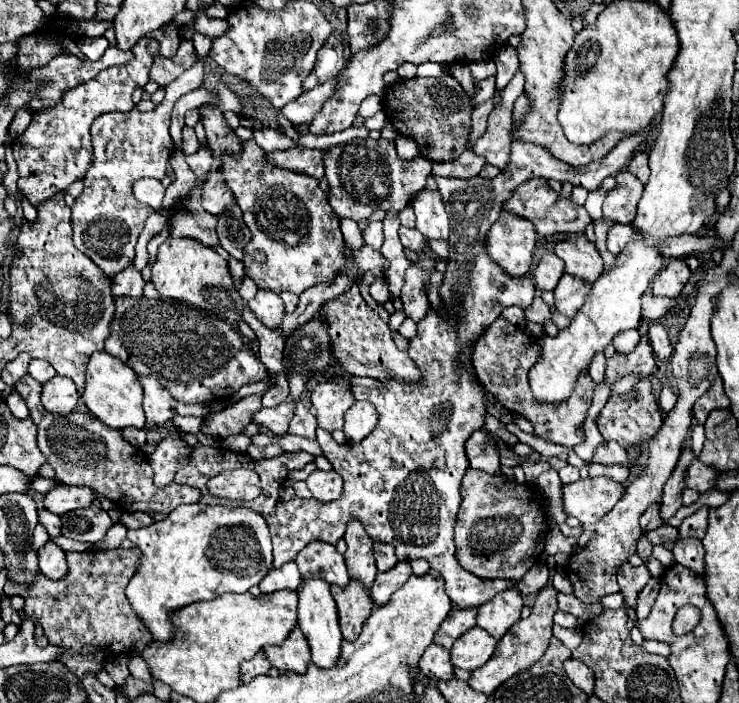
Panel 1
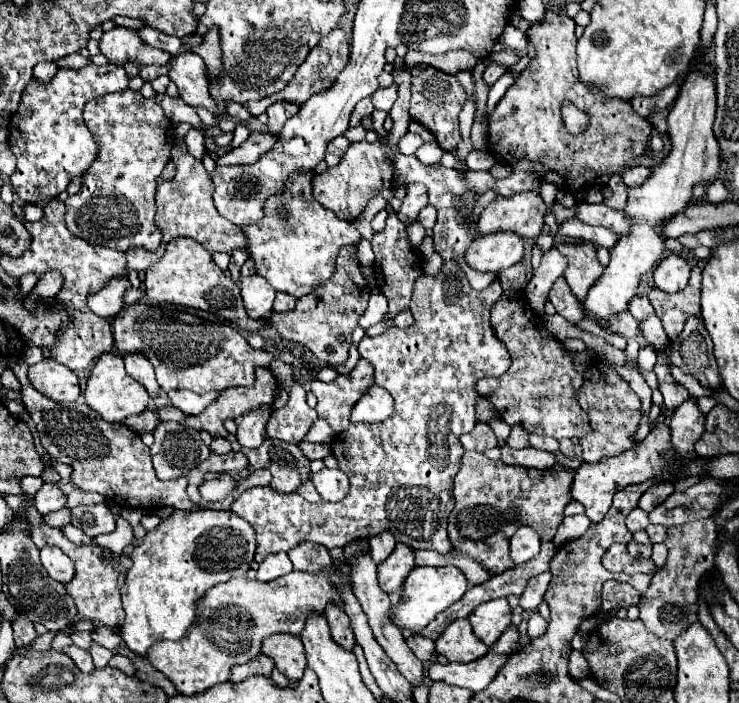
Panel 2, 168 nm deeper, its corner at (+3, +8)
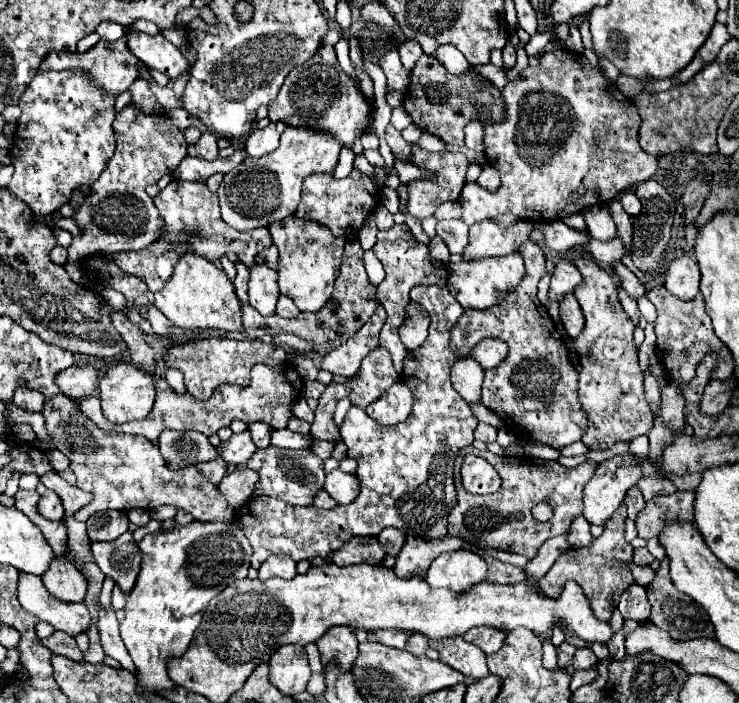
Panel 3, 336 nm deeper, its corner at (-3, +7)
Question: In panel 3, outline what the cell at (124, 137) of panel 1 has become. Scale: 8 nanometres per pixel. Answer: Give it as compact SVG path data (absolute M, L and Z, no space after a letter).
M133 104L115 112L113 132L117 138L115 154L99 180L91 186L85 202L73 214L81 234L71 240L67 262L77 262L81 256L99 252L115 254L123 250L143 250L161 240L165 232L165 220L159 216L159 210L145 188L171 172L167 164L179 164L187 156L183 132L167 114L145 114Z

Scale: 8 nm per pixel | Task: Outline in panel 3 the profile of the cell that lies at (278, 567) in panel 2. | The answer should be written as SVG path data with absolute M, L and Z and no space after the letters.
M275 554L269 556L263 566L259 568L259 580L265 582L269 578L293 578L297 574L297 563L291 560L291 556L283 556L283 554Z

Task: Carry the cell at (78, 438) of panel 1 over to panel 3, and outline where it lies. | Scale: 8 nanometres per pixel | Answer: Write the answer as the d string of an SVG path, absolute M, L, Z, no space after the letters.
M53 396L45 400L43 418L47 434L53 440L53 446L69 458L69 470L77 476L77 486L89 490L95 498L91 504L75 512L75 520L85 522L95 512L105 510L153 510L163 504L171 504L193 514L197 520L205 522L229 522L235 518L235 512L227 506L225 498L219 496L217 484L227 474L227 462L217 456L211 462L197 466L187 466L179 472L167 470L165 460L159 448L145 436L135 434L117 434L101 430L91 418L87 418L79 404L67 396Z

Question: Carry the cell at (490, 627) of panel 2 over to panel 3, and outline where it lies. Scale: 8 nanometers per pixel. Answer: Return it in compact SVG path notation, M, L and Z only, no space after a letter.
M479 626L479 628L471 628L469 632L465 632L465 640L471 644L477 644L485 654L493 654L501 648L501 644L505 642L507 632L499 630L499 628L487 628L487 626Z

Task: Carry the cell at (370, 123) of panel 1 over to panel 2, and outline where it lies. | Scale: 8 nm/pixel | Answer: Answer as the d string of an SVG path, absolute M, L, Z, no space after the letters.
M391 85L387 89L377 89L373 93L373 105L375 105L375 109L389 113L391 105L395 103L395 97L397 97L397 85Z

